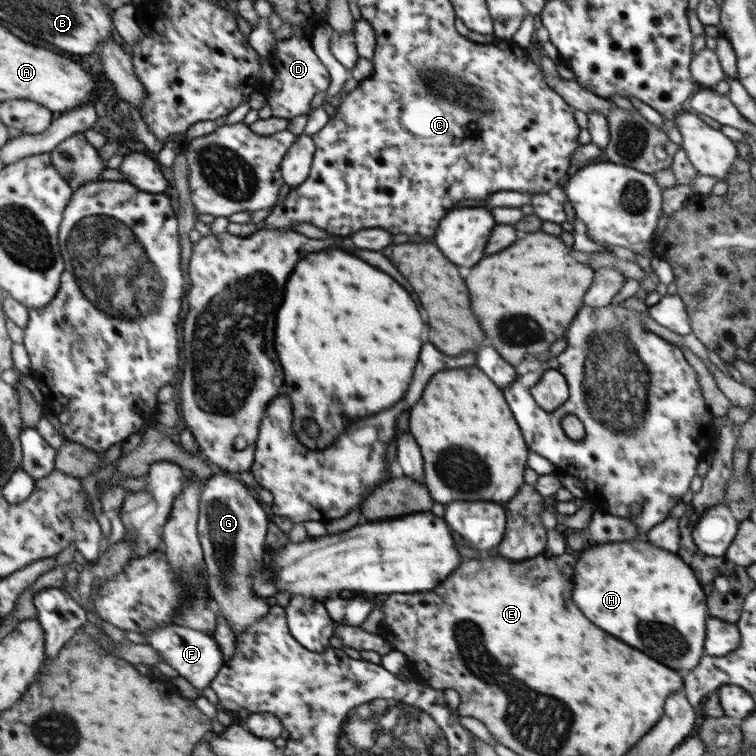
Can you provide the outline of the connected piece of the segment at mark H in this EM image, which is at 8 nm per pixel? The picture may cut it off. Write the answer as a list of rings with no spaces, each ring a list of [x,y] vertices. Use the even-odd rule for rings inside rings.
[[[608,542],[583,551],[574,571],[572,598],[588,620],[676,672],[696,668],[700,656],[705,655],[704,626],[709,612],[706,610],[706,594],[692,568],[682,558],[648,542]]]

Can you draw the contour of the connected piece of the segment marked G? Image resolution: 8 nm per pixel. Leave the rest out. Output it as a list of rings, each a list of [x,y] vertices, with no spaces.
[[[214,474],[204,480],[199,500],[198,538],[208,566],[209,592],[212,592],[220,615],[228,621],[234,634],[248,630],[271,607],[266,598],[252,592],[248,586],[252,585],[255,572],[259,572],[264,563],[264,548],[268,548],[265,536],[270,520],[268,508],[250,495],[240,481],[223,474]]]

